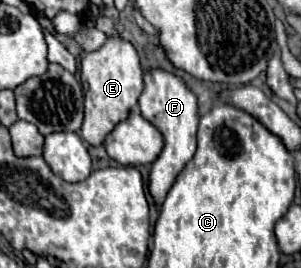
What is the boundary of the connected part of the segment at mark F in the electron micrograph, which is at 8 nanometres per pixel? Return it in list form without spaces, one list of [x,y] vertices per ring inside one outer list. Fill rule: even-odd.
[[[152,69],[144,75],[144,91],[138,99],[138,107],[142,111],[142,117],[150,121],[164,137],[164,149],[150,165],[150,179],[148,179],[148,191],[154,197],[156,205],[160,205],[168,189],[174,185],[176,177],[180,175],[180,171],[186,167],[186,163],[192,159],[196,151],[198,105],[194,93],[184,85],[180,77],[170,75],[162,69]]]

